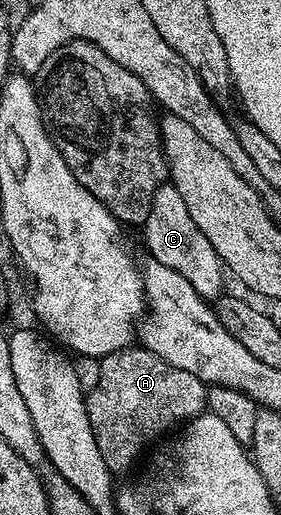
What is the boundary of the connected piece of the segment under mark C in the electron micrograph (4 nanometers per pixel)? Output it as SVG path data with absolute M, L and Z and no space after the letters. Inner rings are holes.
M166 183L155 191L151 199L151 215L146 219L145 245L149 248L148 256L154 261L163 263L163 267L171 267L171 271L179 271L200 297L217 299L222 296L221 288L225 285L226 270L223 268L219 255L211 243L207 243L207 235L195 227L195 219L191 219L187 211L187 203L183 203L183 195L175 191L171 183Z

